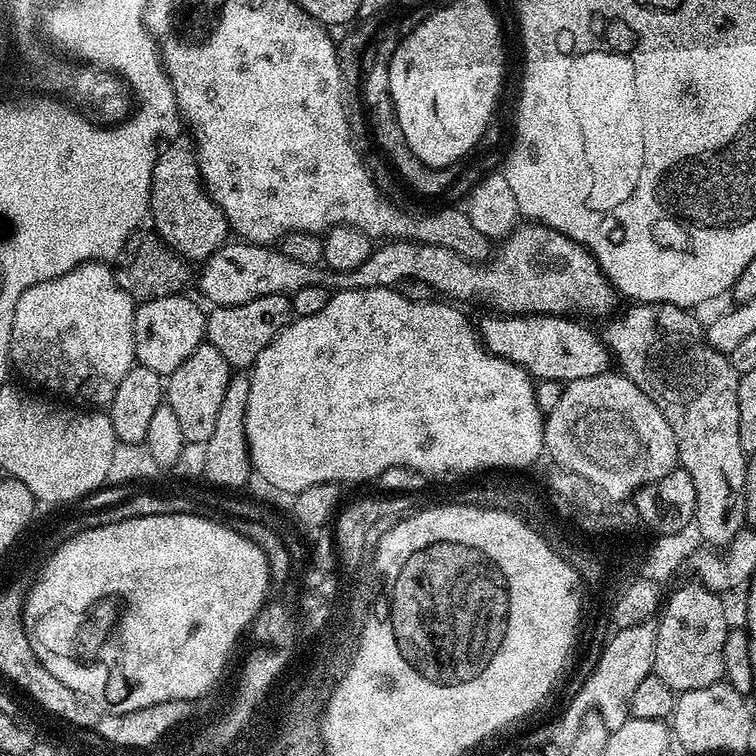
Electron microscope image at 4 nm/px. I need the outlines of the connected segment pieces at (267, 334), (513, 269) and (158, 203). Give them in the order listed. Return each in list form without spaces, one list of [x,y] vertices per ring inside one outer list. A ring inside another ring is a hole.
[[[278,294],[254,298],[254,302],[242,302],[238,306],[216,306],[211,311],[207,313],[204,321],[204,334],[207,343],[212,344],[214,350],[218,350],[218,354],[222,354],[222,358],[226,358],[228,367],[233,370],[251,369],[258,354],[262,354],[262,350],[266,350],[266,346],[270,346],[272,339],[281,330],[288,327],[294,316],[291,299],[287,295],[279,296]]]
[[[520,222],[503,237],[504,244],[487,262],[477,262],[462,258],[454,250],[446,250],[446,246],[424,244],[419,240],[392,238],[381,246],[373,247],[372,256],[349,272],[339,273],[339,287],[346,288],[396,288],[406,280],[421,280],[430,286],[433,293],[442,295],[452,302],[473,300],[476,304],[485,304],[488,310],[506,316],[567,316],[569,318],[588,318],[584,316],[604,316],[608,318],[617,311],[618,293],[612,281],[600,268],[600,264],[592,256],[591,250],[570,239],[545,224]]]
[[[181,138],[164,145],[158,162],[154,166],[154,174],[152,175],[152,199],[150,201],[150,224],[154,231],[167,242],[174,251],[180,256],[183,256],[185,260],[189,262],[203,262],[208,259],[210,254],[214,254],[223,244],[229,239],[230,229],[228,226],[228,220],[222,214],[222,210],[212,200],[208,198],[208,193],[204,191],[204,181],[200,179],[200,166],[196,162],[196,146],[192,143],[191,139]]]

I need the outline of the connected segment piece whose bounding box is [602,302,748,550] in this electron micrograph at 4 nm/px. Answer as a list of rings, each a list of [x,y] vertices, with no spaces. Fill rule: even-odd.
[[[633,303],[632,308],[628,308],[624,313],[613,315],[607,321],[608,324],[602,328],[602,339],[612,353],[612,359],[618,365],[619,371],[627,376],[630,382],[634,382],[634,386],[638,386],[638,390],[642,390],[642,394],[646,394],[646,398],[650,398],[650,402],[654,402],[654,406],[658,406],[658,410],[662,410],[662,418],[666,418],[666,422],[670,422],[670,430],[674,430],[674,438],[676,439],[676,458],[679,467],[686,470],[686,474],[690,474],[690,478],[694,482],[694,498],[696,499],[696,514],[694,517],[694,528],[700,531],[700,536],[705,540],[705,545],[711,546],[716,550],[723,550],[736,535],[745,527],[746,517],[744,514],[744,487],[746,486],[746,466],[748,465],[748,456],[742,450],[742,438],[738,438],[738,386],[740,385],[741,374],[737,372],[735,366],[732,365],[729,357],[719,352],[707,341],[705,329],[702,324],[692,317],[693,313],[687,308],[679,308],[673,304],[642,304]]]

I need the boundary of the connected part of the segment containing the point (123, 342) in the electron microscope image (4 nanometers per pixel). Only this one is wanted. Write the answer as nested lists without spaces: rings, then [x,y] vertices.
[[[89,262],[48,282],[30,286],[14,306],[10,364],[32,384],[65,396],[65,401],[79,402],[84,406],[111,405],[122,378],[136,364],[134,350],[134,314],[136,304],[132,296],[118,286],[115,271],[107,263]]]

